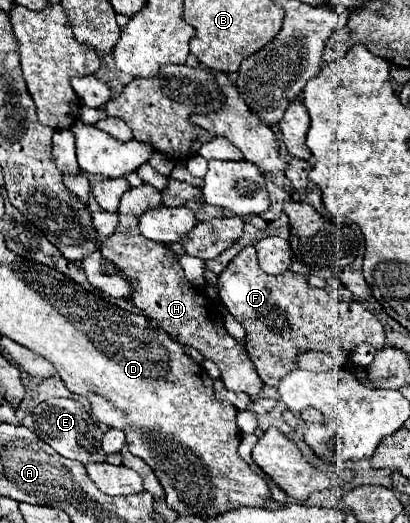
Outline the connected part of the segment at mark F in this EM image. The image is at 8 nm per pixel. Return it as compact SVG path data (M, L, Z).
M254 245L244 247L228 265L226 269L218 275L218 295L220 301L226 305L228 313L246 329L246 339L248 339L248 355L260 375L260 379L266 385L278 385L278 381L294 369L296 355L304 349L312 351L324 351L330 353L338 363L344 363L346 357L352 353L352 349L358 343L370 343L378 349L386 345L384 339L384 327L380 321L366 311L360 303L352 301L346 305L340 305L338 301L330 299L324 289L316 289L308 285L308 279L300 273L294 271L284 271L282 275L268 275L260 269L256 263L256 249Z

